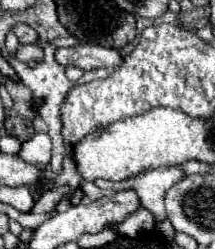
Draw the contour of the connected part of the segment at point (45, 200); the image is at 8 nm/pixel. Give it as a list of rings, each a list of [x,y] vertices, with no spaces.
[[[54,188],[54,190],[42,194],[42,196],[34,202],[34,206],[32,206],[30,212],[38,212],[38,214],[42,214],[42,212],[52,212],[54,206],[56,206],[56,202],[62,200],[62,198],[68,198],[68,190],[66,190],[66,188]]]

